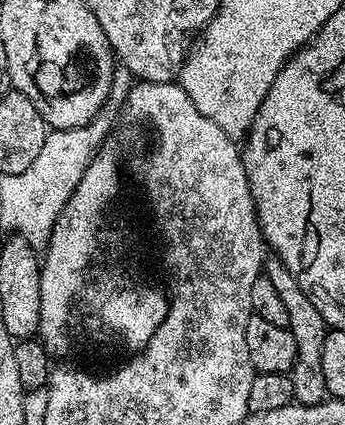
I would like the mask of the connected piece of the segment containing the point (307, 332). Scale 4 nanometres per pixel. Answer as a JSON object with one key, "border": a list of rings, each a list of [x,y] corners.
{"border":[[[269,257],[264,260],[263,273],[275,285],[279,297],[283,300],[283,305],[287,308],[287,321],[289,322],[289,332],[295,337],[295,365],[293,370],[288,372],[291,381],[291,389],[296,402],[307,405],[324,403],[329,390],[327,389],[327,380],[323,377],[323,341],[327,334],[327,328],[323,321],[323,313],[315,309],[311,297],[299,289],[299,281],[283,265],[283,261],[276,257]]]}

